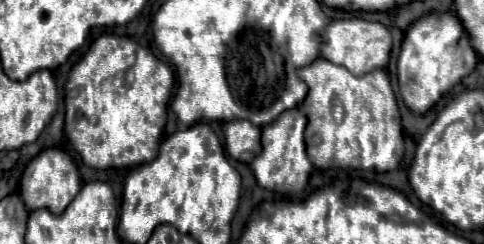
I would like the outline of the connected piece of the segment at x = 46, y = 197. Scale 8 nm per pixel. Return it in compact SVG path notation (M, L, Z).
M56 147L44 149L24 169L20 197L22 197L24 205L30 211L34 211L34 209L48 209L52 213L62 213L70 205L70 201L76 197L78 191L80 191L78 167L70 159L70 155L66 151L62 151L62 149L56 149Z

